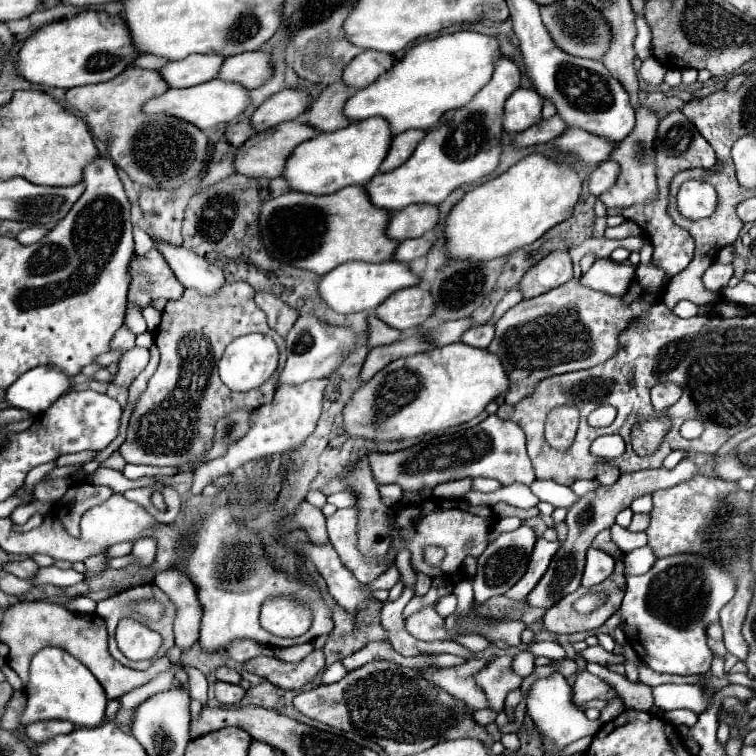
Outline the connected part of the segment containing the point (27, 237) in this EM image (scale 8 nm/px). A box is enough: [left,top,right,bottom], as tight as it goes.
[15,225,47,245]

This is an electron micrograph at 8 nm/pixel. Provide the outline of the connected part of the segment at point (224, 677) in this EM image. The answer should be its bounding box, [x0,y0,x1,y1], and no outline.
[217,667,243,683]

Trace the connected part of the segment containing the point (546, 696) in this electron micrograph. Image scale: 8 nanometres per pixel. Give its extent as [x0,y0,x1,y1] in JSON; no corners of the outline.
[527,673,601,755]

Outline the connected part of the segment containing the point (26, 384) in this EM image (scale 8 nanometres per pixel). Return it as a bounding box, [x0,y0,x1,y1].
[5,367,71,417]

